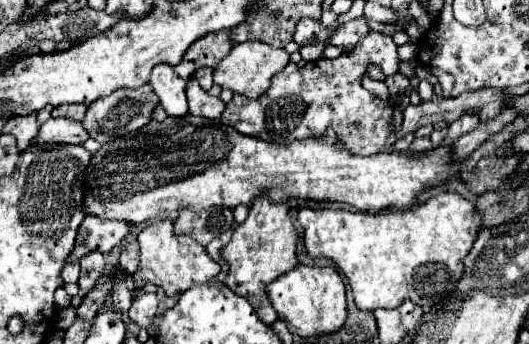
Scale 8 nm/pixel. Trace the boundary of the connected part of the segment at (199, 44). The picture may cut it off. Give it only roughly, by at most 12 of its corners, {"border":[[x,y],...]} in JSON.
{"border":[[231,31],[209,33],[185,53],[175,73],[191,79],[231,51]]}

